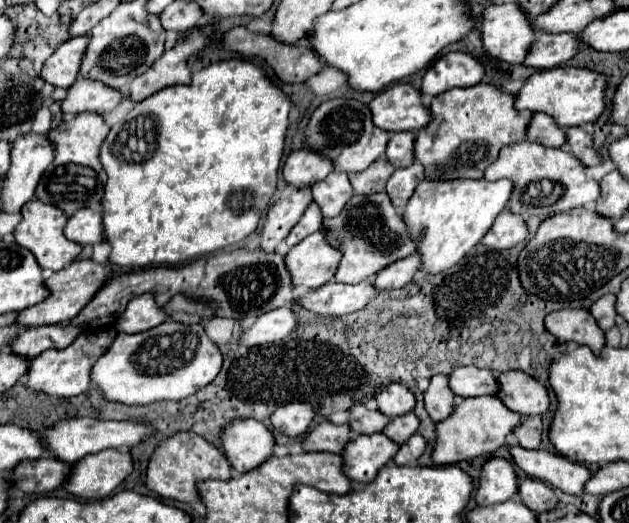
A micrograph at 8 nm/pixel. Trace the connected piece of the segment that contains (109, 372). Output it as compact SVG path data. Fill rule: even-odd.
M165 321L145 333L119 333L109 351L95 363L91 379L109 401L147 405L167 399L179 401L193 395L221 373L221 365L223 355L207 337L201 323L185 325L179 321Z

